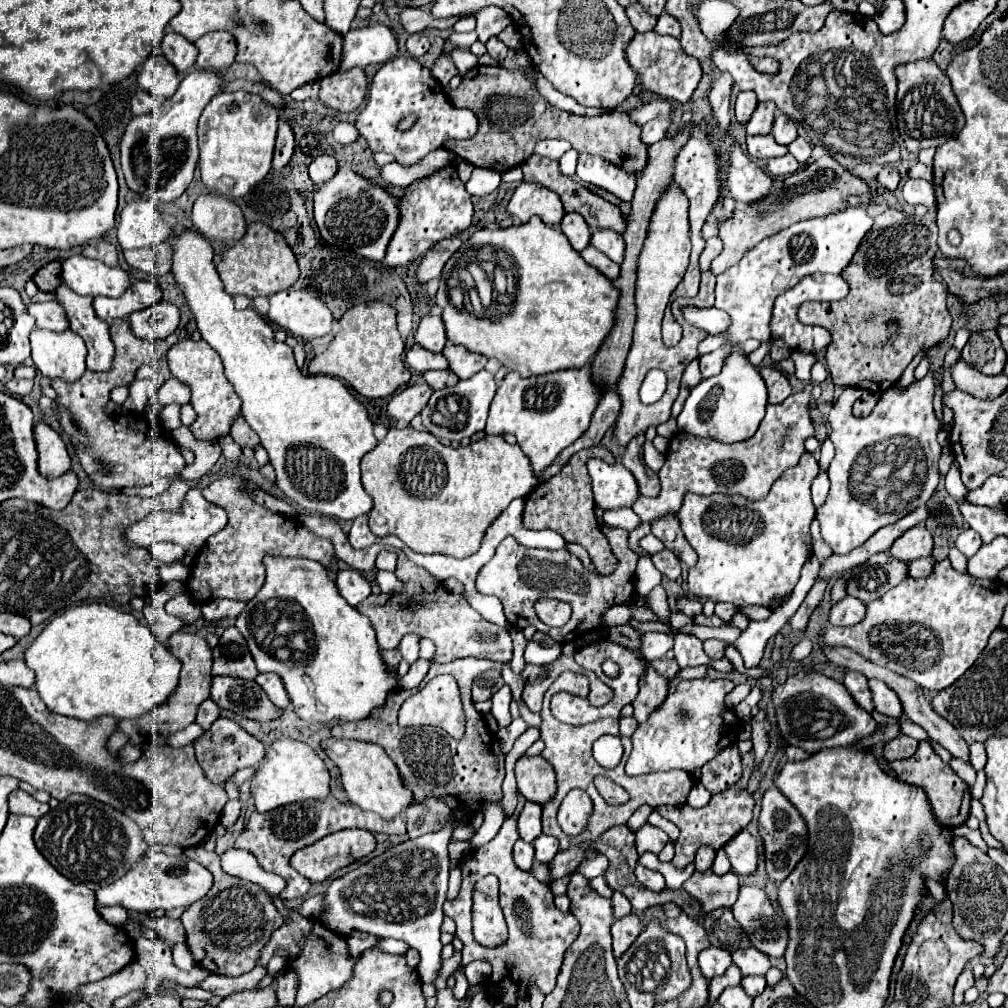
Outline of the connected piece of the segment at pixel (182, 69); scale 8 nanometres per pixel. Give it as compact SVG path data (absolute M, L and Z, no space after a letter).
M167 30L167 34L163 36L163 42L161 42L161 54L175 66L177 74L183 76L189 72L189 68L195 66L197 48L187 38L179 36L177 32Z

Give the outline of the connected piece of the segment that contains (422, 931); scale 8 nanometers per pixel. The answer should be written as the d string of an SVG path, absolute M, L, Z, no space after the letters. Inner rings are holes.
M451 810L451 820L447 820L439 832L393 846L367 864L333 880L323 892L323 910L319 914L319 922L345 938L357 930L377 938L397 938L411 944L421 954L421 962L417 966L421 982L435 982L441 970L443 948L439 942L439 926L445 918L443 902L449 876L447 844L457 824L467 822L475 814L477 812Z

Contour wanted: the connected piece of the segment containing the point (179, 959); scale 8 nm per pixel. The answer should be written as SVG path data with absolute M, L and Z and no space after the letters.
M173 944L171 952L173 952L173 964L175 964L177 968L181 968L181 970L191 970L191 968L195 966L195 960L193 960L187 944Z

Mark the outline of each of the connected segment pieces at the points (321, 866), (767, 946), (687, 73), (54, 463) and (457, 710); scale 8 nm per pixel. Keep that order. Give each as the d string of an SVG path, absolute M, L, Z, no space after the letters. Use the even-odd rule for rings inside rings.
M349 828L349 830L339 830L339 832L333 832L329 834L327 838L321 838L317 840L315 844L311 846L305 846L301 850L297 850L293 856L291 856L291 866L303 874L307 880L311 882L323 882L327 880L335 870L339 868L345 868L353 862L357 862L359 858L371 854L375 850L375 836L367 830L361 830L361 828Z
M743 886L737 902L731 906L731 912L733 912L735 920L741 924L741 928L747 932L749 942L759 952L763 952L769 958L783 958L785 948L787 948L787 940L789 940L789 924L787 924L785 916L779 910L773 908L773 902L767 898L763 888Z
M643 32L643 34L635 34L633 40L629 42L629 46L625 48L625 56L631 64L633 70L637 70L641 74L641 84L663 96L663 98L671 98L677 102L687 102L693 94L693 90L697 88L699 80L701 80L701 64L699 60L695 60L693 56L689 56L677 38L671 36L661 36L657 32Z
M35 424L33 428L37 446L37 468L43 478L57 478L71 468L71 458L61 436L47 424Z
M437 676L431 682L427 682L425 688L409 696L401 710L399 710L399 724L403 726L439 726L443 728L449 736L461 738L465 730L465 714L461 706L461 696L455 680L451 676Z

